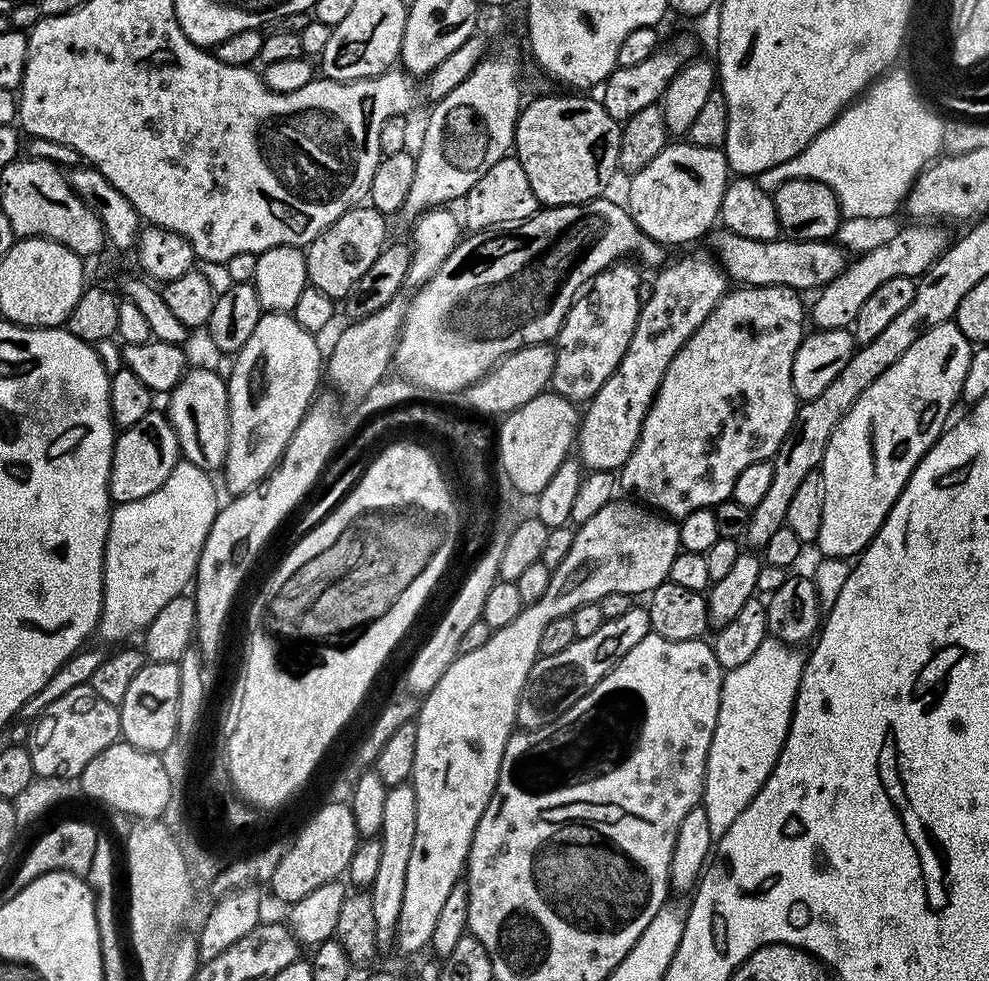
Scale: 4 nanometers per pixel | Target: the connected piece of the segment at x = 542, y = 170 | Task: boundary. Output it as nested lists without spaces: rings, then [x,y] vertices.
[[[568,94],[572,96],[540,96],[533,104],[525,103],[521,114],[516,119],[516,139],[514,141],[514,155],[518,162],[522,162],[522,170],[526,170],[526,178],[530,178],[530,186],[534,194],[540,199],[541,205],[560,208],[563,204],[585,204],[588,200],[603,197],[612,180],[612,175],[617,175],[618,146],[620,145],[621,121],[617,117],[606,114],[603,103],[599,99],[591,100],[588,94]]]

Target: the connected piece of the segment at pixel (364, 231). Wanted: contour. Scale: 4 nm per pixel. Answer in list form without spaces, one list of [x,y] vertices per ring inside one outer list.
[[[357,206],[337,218],[325,232],[318,234],[318,238],[311,240],[304,252],[309,285],[322,290],[322,294],[334,301],[343,301],[350,290],[354,290],[354,282],[370,270],[374,258],[378,258],[384,245],[389,243],[388,224],[384,220],[387,220],[385,213],[377,208]]]

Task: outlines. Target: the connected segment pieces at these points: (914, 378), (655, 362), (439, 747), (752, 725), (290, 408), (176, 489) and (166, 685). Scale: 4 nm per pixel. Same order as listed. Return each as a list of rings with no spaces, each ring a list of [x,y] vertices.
[[[954,322],[926,330],[918,342],[914,342],[914,346],[910,346],[910,350],[906,350],[906,354],[902,354],[902,358],[898,358],[898,362],[894,362],[894,366],[890,366],[882,378],[878,378],[878,382],[862,390],[858,402],[854,402],[854,406],[850,406],[850,410],[840,419],[826,446],[822,465],[822,530],[818,530],[818,538],[814,542],[815,547],[820,547],[821,557],[855,558],[867,548],[874,534],[878,534],[910,474],[949,423],[948,415],[956,400],[958,404],[961,399],[962,382],[966,382],[966,370],[973,351],[973,345]]]
[[[707,251],[692,252],[689,256],[680,256],[677,260],[669,259],[666,266],[652,280],[652,289],[647,289],[646,299],[641,303],[638,322],[634,326],[634,338],[630,338],[630,346],[626,346],[626,354],[622,354],[622,362],[602,382],[602,390],[594,394],[594,398],[587,401],[585,410],[580,417],[580,425],[576,432],[574,452],[581,465],[593,472],[616,472],[630,458],[638,438],[642,434],[642,426],[646,422],[646,414],[658,394],[658,386],[662,386],[662,378],[674,362],[674,354],[686,346],[688,339],[710,318],[710,310],[718,306],[718,302],[726,291],[726,277],[724,269],[719,267]]]
[[[617,498],[611,500],[606,506],[602,506],[602,510],[598,510],[598,514],[594,514],[594,518],[590,518],[590,522],[581,524],[576,528],[574,546],[570,546],[570,551],[566,554],[566,558],[562,558],[562,566],[552,569],[550,586],[546,586],[546,594],[542,594],[542,598],[538,598],[538,602],[525,604],[523,610],[518,614],[518,618],[514,618],[514,622],[509,622],[507,626],[495,629],[491,638],[484,645],[478,646],[478,650],[460,652],[456,659],[453,660],[452,665],[446,670],[446,674],[442,674],[439,682],[423,697],[420,706],[420,715],[414,721],[418,746],[414,746],[414,770],[412,771],[412,779],[410,781],[414,786],[414,794],[418,794],[418,830],[414,833],[414,847],[410,854],[408,869],[406,869],[406,890],[404,891],[404,901],[402,902],[402,914],[398,914],[398,926],[396,927],[396,938],[394,941],[395,947],[400,947],[404,952],[420,952],[423,948],[427,949],[431,945],[438,913],[442,911],[442,906],[445,904],[450,890],[454,890],[454,886],[461,883],[462,877],[465,875],[470,846],[474,838],[474,830],[478,826],[478,822],[482,818],[482,814],[486,810],[486,806],[496,789],[498,774],[502,766],[502,754],[506,750],[506,742],[511,738],[516,728],[516,703],[520,697],[522,686],[534,666],[534,662],[540,656],[538,638],[542,638],[542,630],[546,630],[546,622],[554,622],[554,618],[571,616],[572,611],[578,606],[597,603],[606,594],[625,592],[626,595],[631,597],[635,597],[637,595],[636,592],[650,594],[659,584],[664,583],[668,579],[670,565],[673,564],[676,555],[682,551],[679,527],[671,519],[665,518],[663,515],[657,514],[655,511],[649,510],[639,503],[629,502],[627,499],[624,499],[624,501],[623,499]]]
[[[766,638],[762,642],[762,646],[758,646],[758,650],[754,650],[751,658],[746,662],[742,662],[742,666],[734,666],[725,671],[724,681],[722,682],[722,698],[720,699],[720,709],[718,710],[718,726],[714,726],[714,738],[710,742],[708,761],[706,762],[706,774],[704,775],[704,795],[702,797],[702,806],[706,810],[706,819],[710,821],[710,834],[713,838],[719,838],[722,834],[726,834],[726,830],[730,830],[730,825],[734,823],[734,818],[738,818],[738,814],[742,814],[742,810],[746,810],[746,806],[750,806],[754,794],[758,794],[758,790],[762,790],[766,778],[774,770],[774,766],[778,762],[780,751],[788,737],[790,722],[792,721],[792,711],[796,705],[796,695],[800,689],[800,679],[804,673],[806,656],[803,651],[801,653],[800,651],[799,647],[791,644],[783,644],[781,640]]]
[[[264,312],[258,326],[254,326],[254,334],[240,352],[235,353],[232,373],[227,373],[228,413],[230,414],[230,446],[226,452],[226,462],[222,469],[224,484],[229,493],[239,494],[250,490],[260,480],[268,477],[275,468],[294,430],[298,430],[298,422],[308,413],[316,387],[322,384],[322,352],[316,345],[317,337],[311,332],[302,330],[296,319],[286,312]]]
[[[181,459],[154,494],[113,507],[104,551],[104,601],[98,625],[102,639],[124,640],[143,633],[158,610],[193,583],[206,534],[218,511],[212,480],[209,472]]]
[[[145,662],[142,670],[126,690],[120,709],[120,734],[127,743],[144,752],[161,754],[178,738],[178,670],[179,663]]]

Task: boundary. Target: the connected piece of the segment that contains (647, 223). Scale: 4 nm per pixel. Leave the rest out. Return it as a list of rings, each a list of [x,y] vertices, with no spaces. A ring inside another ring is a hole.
[[[672,142],[667,148],[646,166],[646,170],[638,170],[627,181],[628,200],[626,207],[632,221],[652,239],[665,246],[671,244],[688,244],[691,240],[700,240],[713,231],[720,219],[722,194],[726,194],[730,179],[728,159],[719,148],[703,148],[687,142]]]

